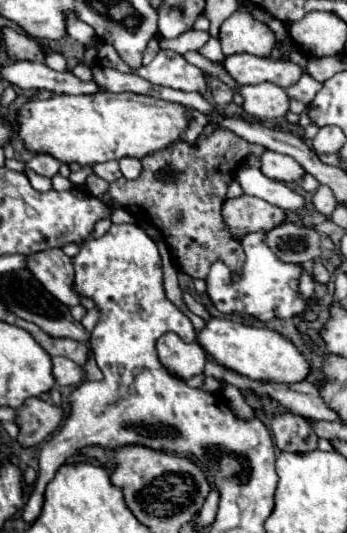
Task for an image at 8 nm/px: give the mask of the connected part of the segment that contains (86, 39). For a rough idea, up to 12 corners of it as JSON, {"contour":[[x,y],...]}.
{"contour":[[68,16],[68,36],[86,48],[98,46],[94,28]]}

